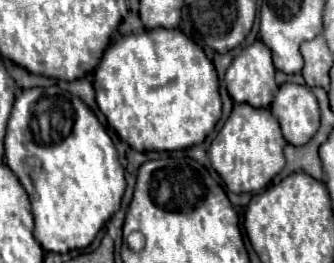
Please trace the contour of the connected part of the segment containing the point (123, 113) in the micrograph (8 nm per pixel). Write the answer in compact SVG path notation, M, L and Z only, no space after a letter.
M150 29L140 35L116 39L108 51L104 51L100 67L96 67L94 89L98 107L106 115L108 125L120 135L124 143L136 151L188 149L202 143L220 119L222 103L214 65L202 47L198 47L178 29Z

